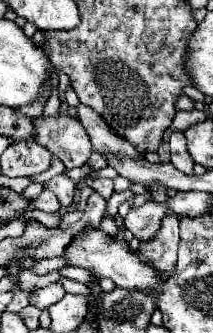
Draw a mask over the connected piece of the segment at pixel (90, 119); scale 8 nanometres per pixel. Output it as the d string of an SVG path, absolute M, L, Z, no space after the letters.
M79 103L77 105L77 117L81 121L81 125L85 127L91 143L93 143L93 151L97 153L107 153L107 151L115 151L115 153L123 153L123 155L131 155L133 159L139 157L139 153L131 147L131 143L127 143L125 139L119 139L109 127L107 123L103 123L103 119L87 105Z

